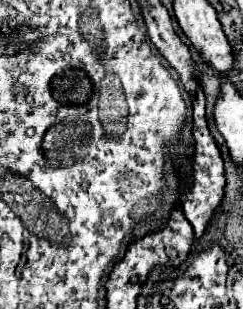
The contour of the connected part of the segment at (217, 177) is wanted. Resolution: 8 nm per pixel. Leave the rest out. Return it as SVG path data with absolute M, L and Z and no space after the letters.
M202 88L196 92L194 98L194 140L196 140L196 156L194 156L194 184L188 190L186 196L182 196L182 210L184 216L188 218L188 222L194 228L196 240L200 240L210 224L210 220L214 218L214 212L220 208L222 198L224 198L224 188L226 188L226 174L224 174L224 160L220 154L220 148L214 140L214 136L208 130L208 122L206 122L206 112L204 112L204 92Z

